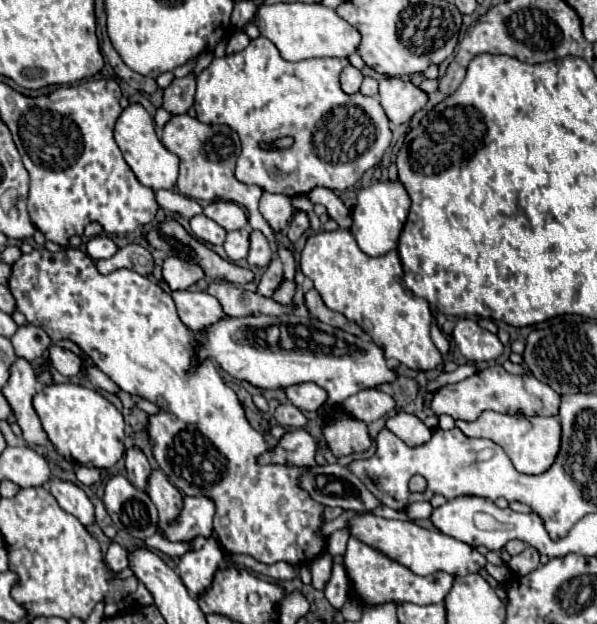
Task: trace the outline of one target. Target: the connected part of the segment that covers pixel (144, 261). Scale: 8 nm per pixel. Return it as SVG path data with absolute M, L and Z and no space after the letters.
M128 244L124 248L120 248L112 258L98 260L96 268L100 274L110 274L114 270L128 268L128 270L134 270L142 276L148 276L154 270L154 258L152 258L150 250L142 248L140 244Z

